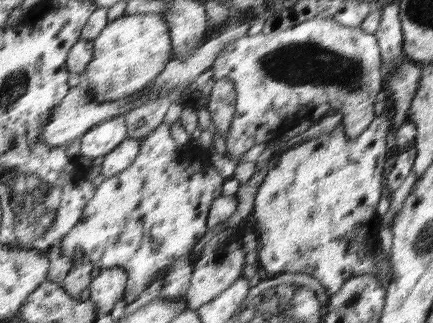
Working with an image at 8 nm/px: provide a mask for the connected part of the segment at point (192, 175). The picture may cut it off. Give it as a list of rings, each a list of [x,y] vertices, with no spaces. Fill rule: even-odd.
[[[181,102],[173,103],[163,124],[141,139],[143,150],[135,164],[127,171],[106,179],[98,187],[95,198],[84,210],[81,222],[63,243],[64,255],[75,256],[77,250],[82,250],[95,267],[119,267],[130,272],[124,305],[133,304],[157,280],[157,276],[165,278],[174,264],[203,240],[203,236],[207,234],[211,209],[215,206],[215,201],[223,196],[226,178],[211,163],[209,152],[202,146],[184,147],[175,140],[172,126],[181,120],[184,105]]]

